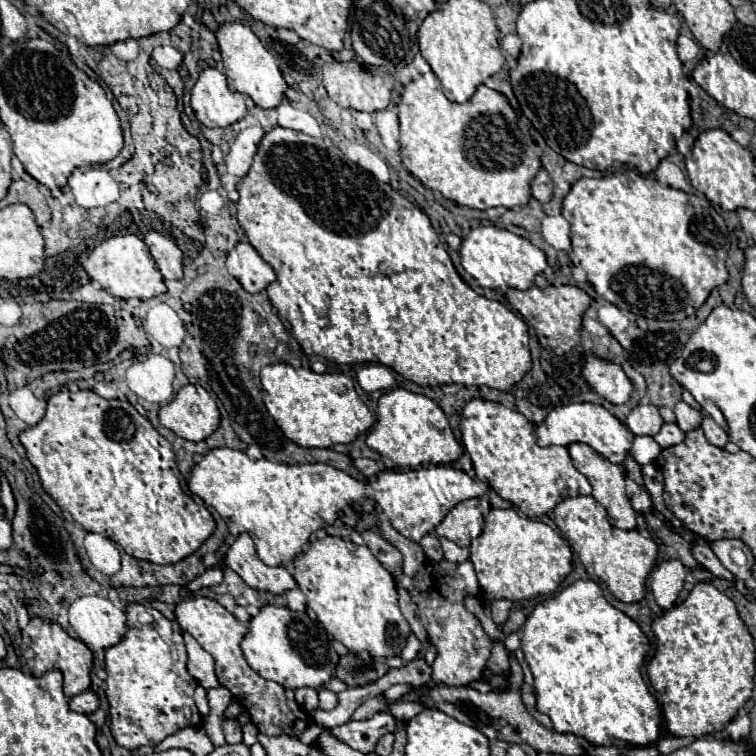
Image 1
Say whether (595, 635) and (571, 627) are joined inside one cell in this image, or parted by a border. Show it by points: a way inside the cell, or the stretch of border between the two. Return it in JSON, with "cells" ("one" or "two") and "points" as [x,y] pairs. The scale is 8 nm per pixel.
{"cells":"one","points":[[583,634]]}

